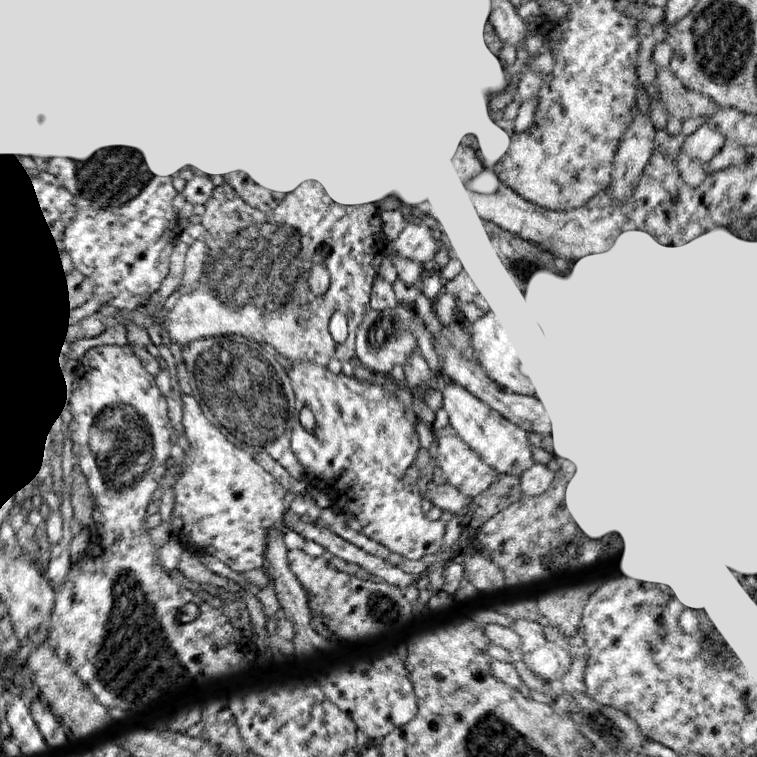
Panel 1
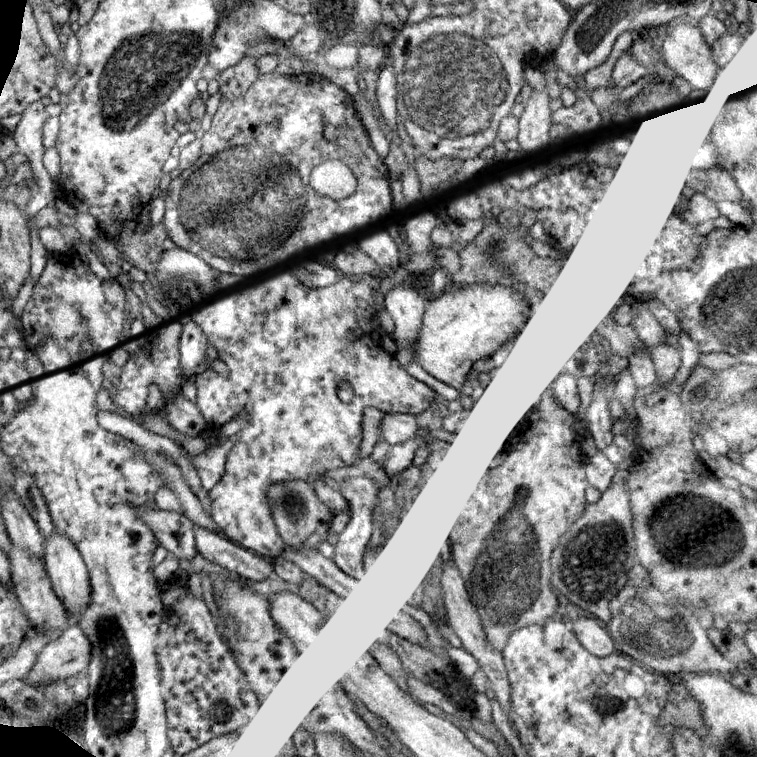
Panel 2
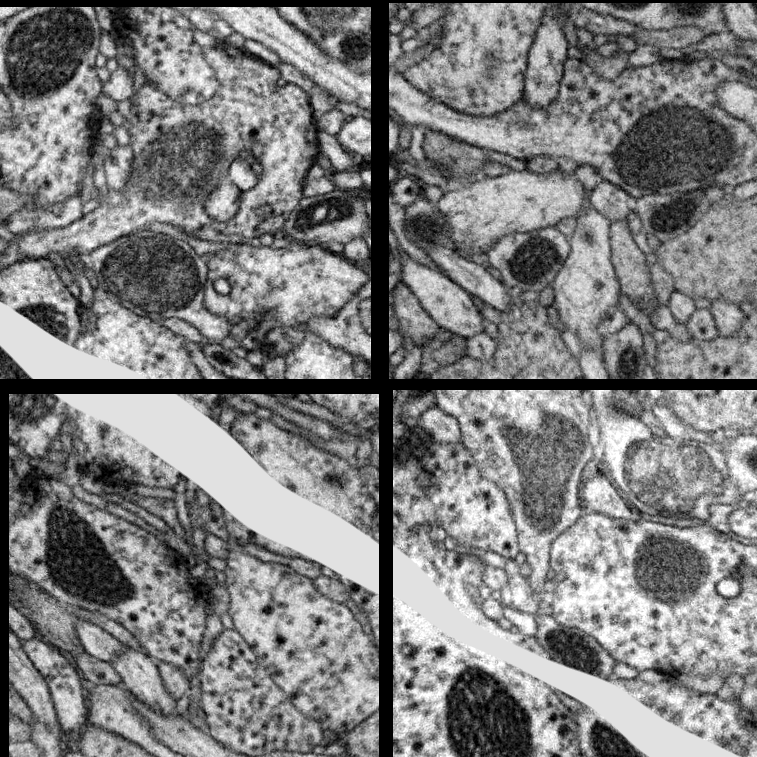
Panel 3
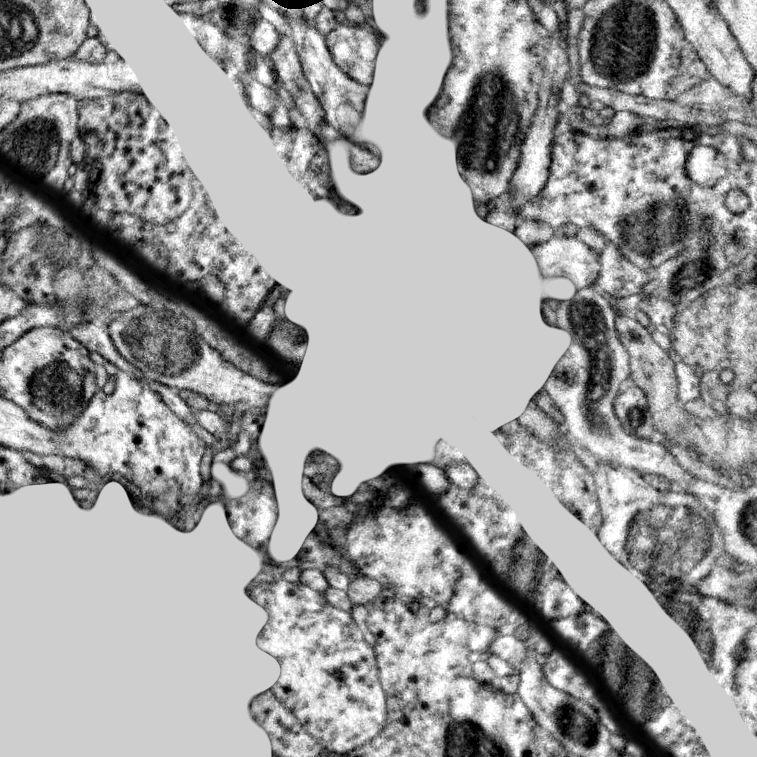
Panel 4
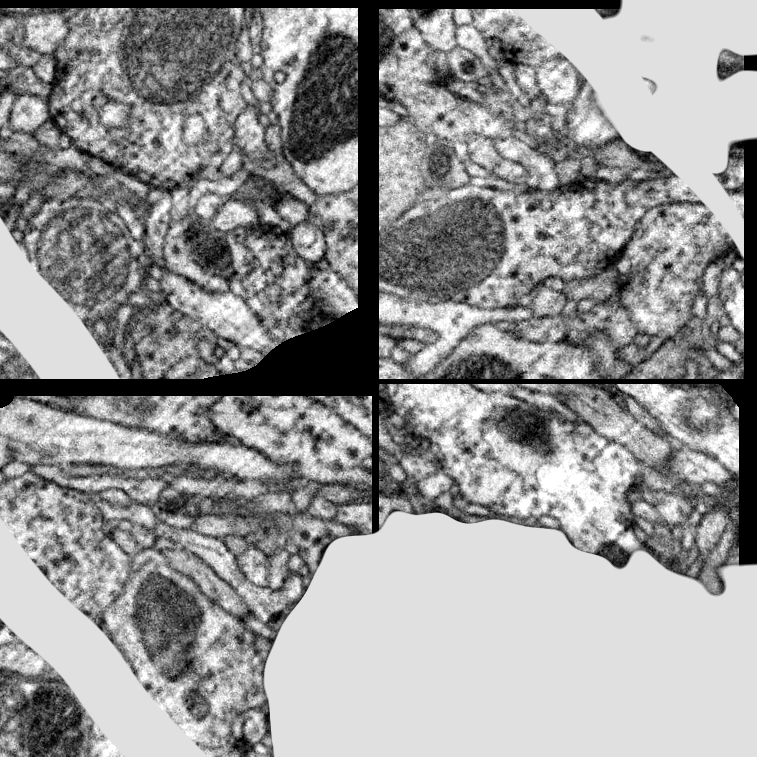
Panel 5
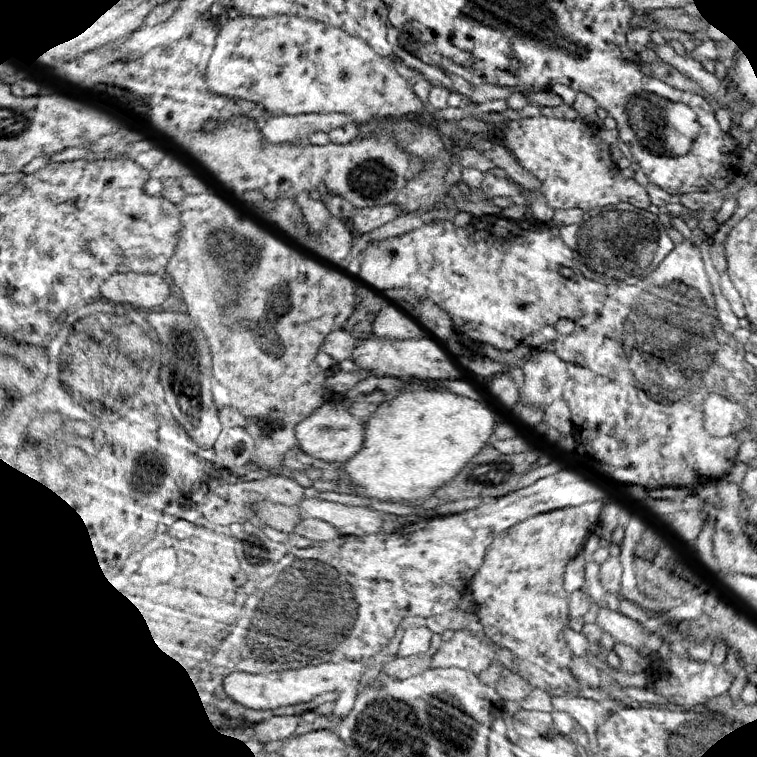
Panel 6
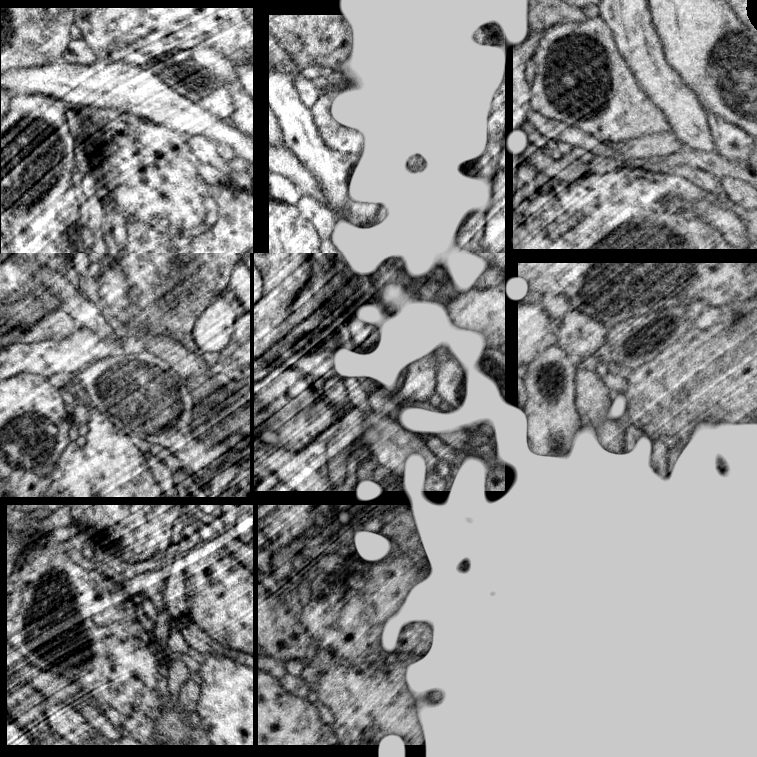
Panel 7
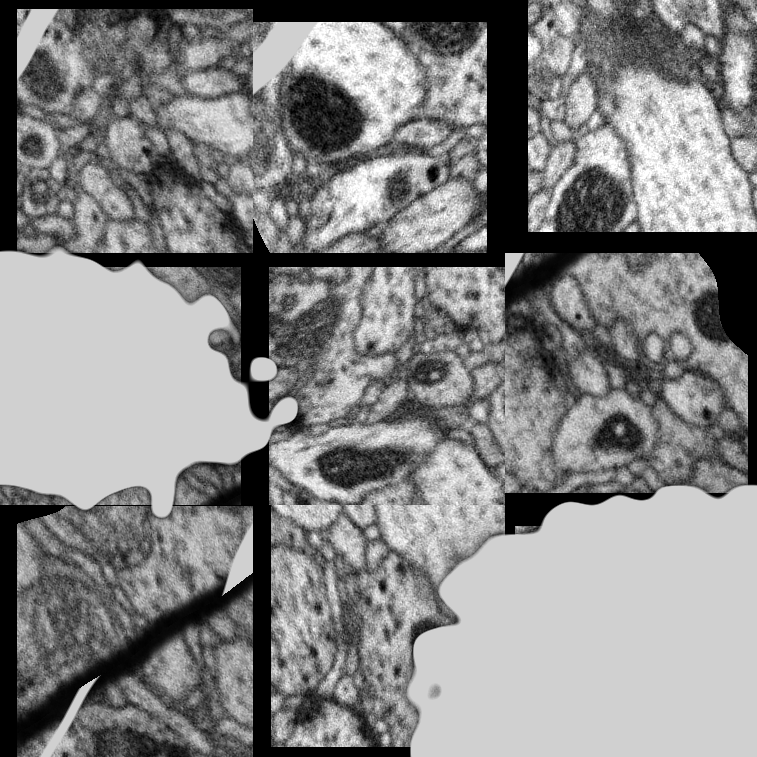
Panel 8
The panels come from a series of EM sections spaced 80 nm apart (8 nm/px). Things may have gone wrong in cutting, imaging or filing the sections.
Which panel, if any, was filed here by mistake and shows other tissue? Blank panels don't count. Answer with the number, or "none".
8

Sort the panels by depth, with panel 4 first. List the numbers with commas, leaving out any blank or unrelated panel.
4, 7, 3, 1, 6, 5, 2

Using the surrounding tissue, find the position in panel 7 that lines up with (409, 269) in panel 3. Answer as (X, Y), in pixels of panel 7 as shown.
(362, 409)

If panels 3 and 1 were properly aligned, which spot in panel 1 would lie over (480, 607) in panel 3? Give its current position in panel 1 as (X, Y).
(492, 667)

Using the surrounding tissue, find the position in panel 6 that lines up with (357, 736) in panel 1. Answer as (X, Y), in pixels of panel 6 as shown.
(243, 6)

